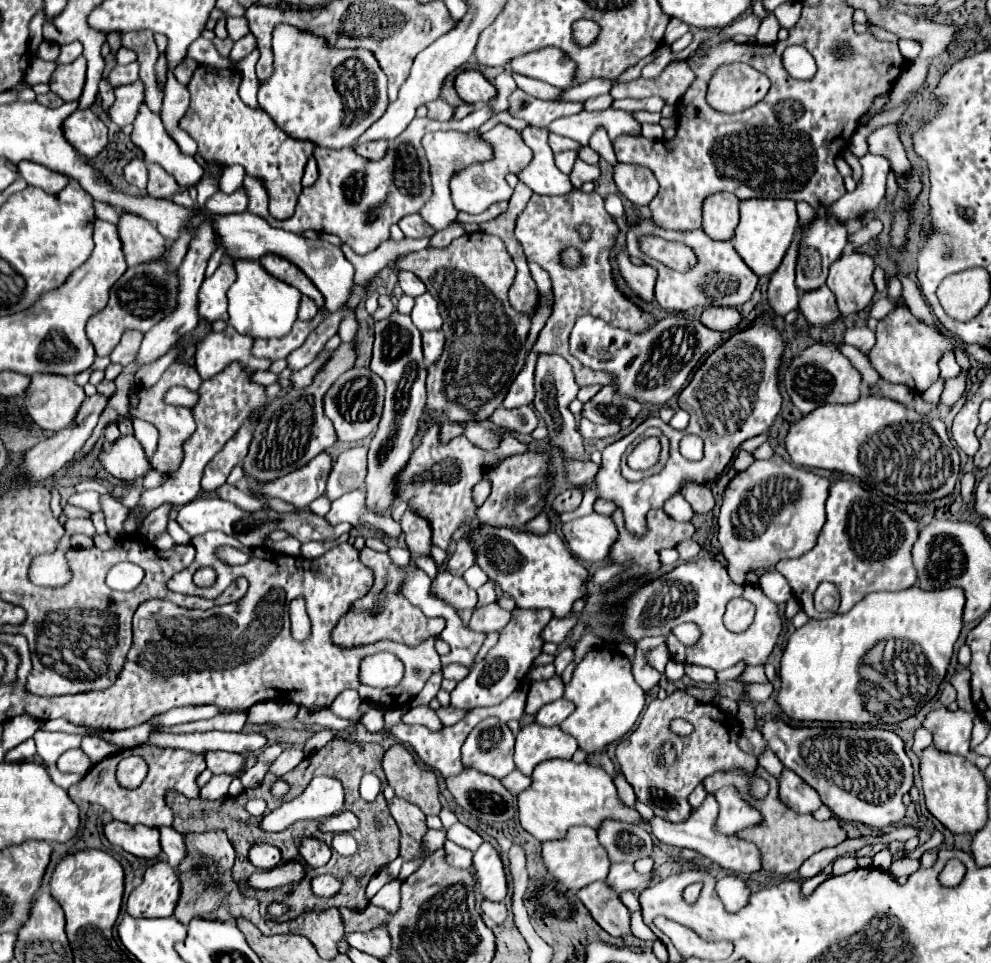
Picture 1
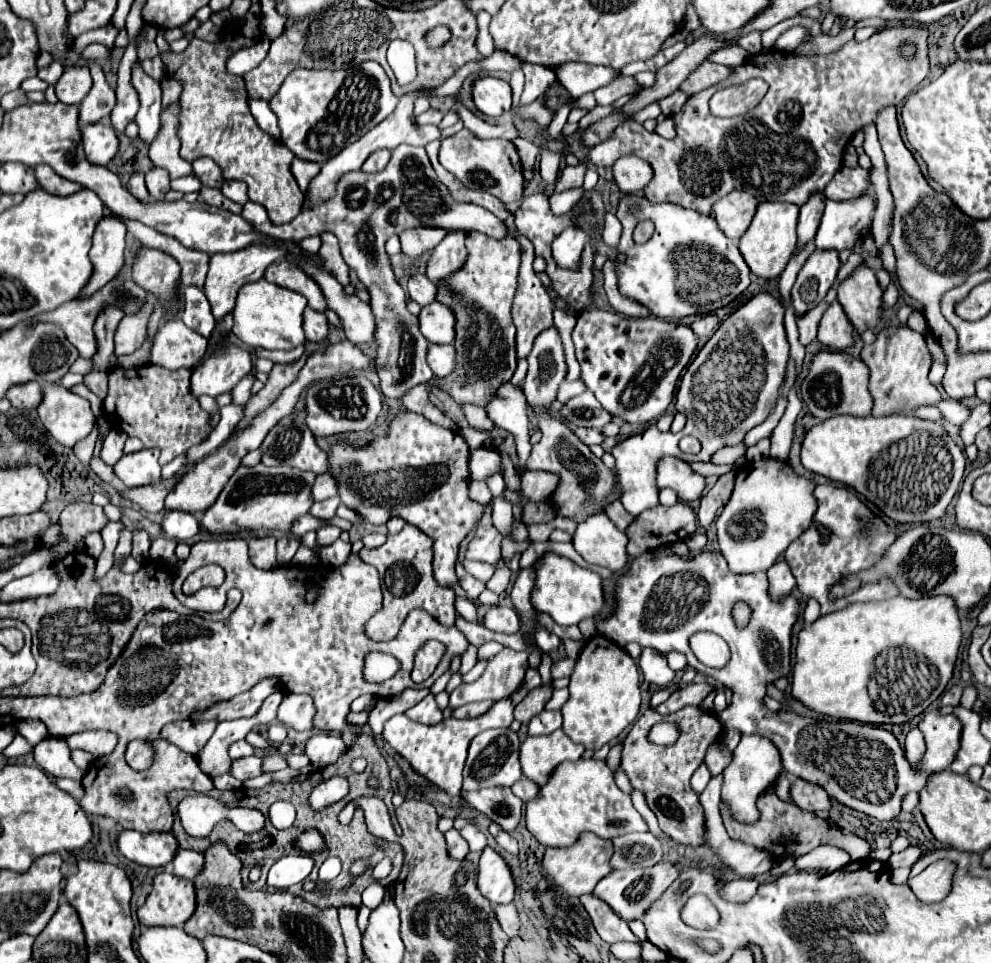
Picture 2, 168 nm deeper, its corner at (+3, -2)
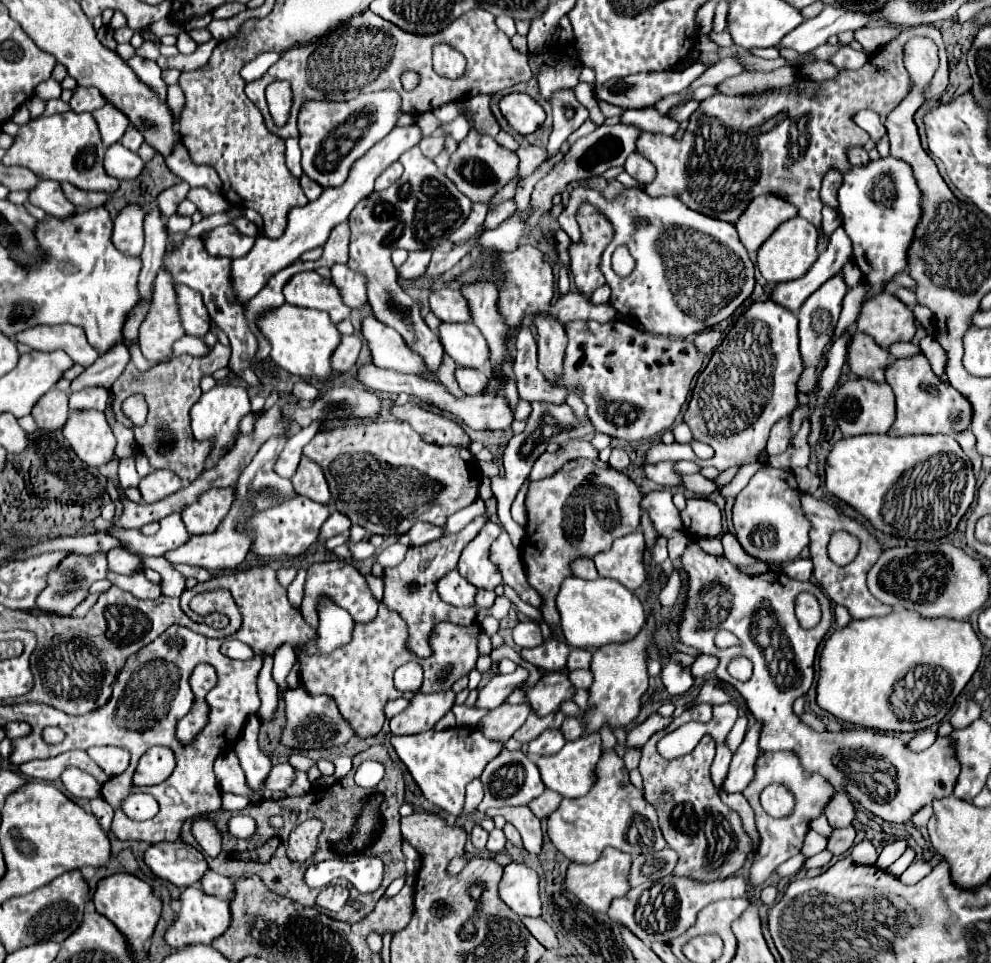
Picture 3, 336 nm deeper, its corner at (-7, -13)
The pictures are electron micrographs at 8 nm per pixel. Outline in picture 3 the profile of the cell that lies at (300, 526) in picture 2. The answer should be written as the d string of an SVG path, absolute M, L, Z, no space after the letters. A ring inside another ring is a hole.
M361 541L357 544L346 542L352 556L357 560L369 558L375 554L376 548L368 541Z

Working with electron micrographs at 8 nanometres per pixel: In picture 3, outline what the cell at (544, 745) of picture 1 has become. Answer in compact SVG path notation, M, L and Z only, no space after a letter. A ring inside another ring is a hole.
M595 733L595 737L579 737L575 741L567 741L565 747L555 755L539 757L537 767L541 771L541 779L547 789L557 791L563 797L575 799L575 797L585 795L591 789L593 779L595 779L593 769L595 769L599 757L601 757L601 739L600 734Z

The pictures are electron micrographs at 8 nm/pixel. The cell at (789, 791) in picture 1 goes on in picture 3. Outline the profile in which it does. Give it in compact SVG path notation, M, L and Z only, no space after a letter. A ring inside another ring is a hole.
M837 791L825 805L823 815L827 817L831 827L849 827L855 819L855 807L843 791Z

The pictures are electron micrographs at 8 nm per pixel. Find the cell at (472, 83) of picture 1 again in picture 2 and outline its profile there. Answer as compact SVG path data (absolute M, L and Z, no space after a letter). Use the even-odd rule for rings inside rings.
M483 76L473 84L473 100L477 108L487 116L501 116L511 110L511 86L505 80Z

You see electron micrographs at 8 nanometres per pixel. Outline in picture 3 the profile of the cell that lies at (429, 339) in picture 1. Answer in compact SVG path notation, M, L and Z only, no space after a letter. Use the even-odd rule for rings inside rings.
M459 365L455 369L455 379L467 395L479 395L483 391L483 385L487 385L487 371L485 369L467 369L467 367Z

